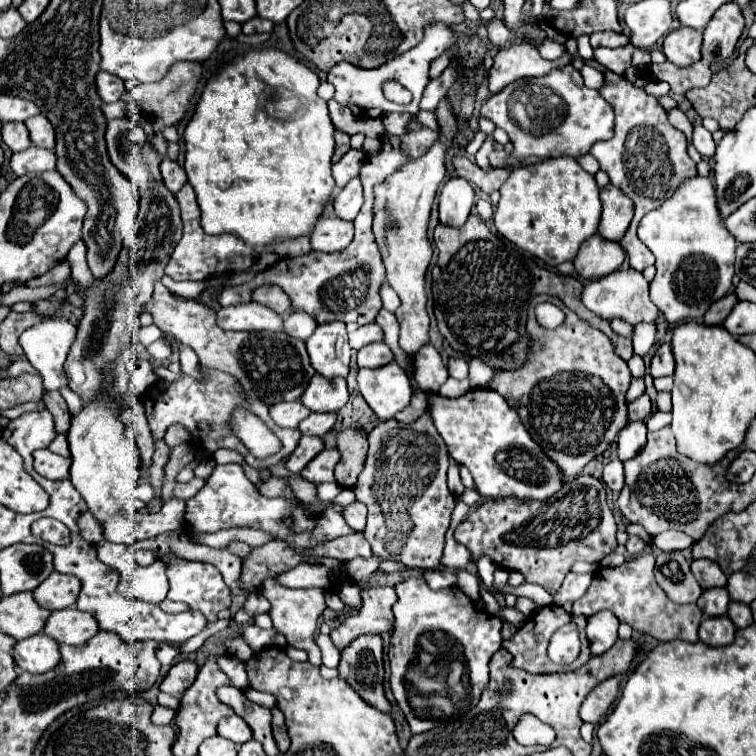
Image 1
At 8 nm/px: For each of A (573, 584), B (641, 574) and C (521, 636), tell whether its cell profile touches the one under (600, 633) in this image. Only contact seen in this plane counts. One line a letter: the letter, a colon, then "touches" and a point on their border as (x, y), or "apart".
A: apart
B: touches (605, 609)
C: touches (586, 637)

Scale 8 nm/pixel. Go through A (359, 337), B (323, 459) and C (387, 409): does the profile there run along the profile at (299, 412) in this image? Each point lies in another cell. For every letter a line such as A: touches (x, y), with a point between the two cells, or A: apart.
A: apart
B: apart
C: apart

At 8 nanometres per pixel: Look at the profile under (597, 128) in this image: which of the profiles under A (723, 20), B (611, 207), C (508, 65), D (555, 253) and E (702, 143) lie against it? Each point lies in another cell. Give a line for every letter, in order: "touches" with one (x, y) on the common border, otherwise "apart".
A: apart
B: apart
C: touches (531, 76)
D: touches (552, 157)
E: apart

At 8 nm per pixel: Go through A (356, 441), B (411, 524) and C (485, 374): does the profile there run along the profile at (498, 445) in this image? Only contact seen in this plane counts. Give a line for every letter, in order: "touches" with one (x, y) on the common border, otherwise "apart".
A: apart
B: touches (439, 433)
C: touches (478, 387)

